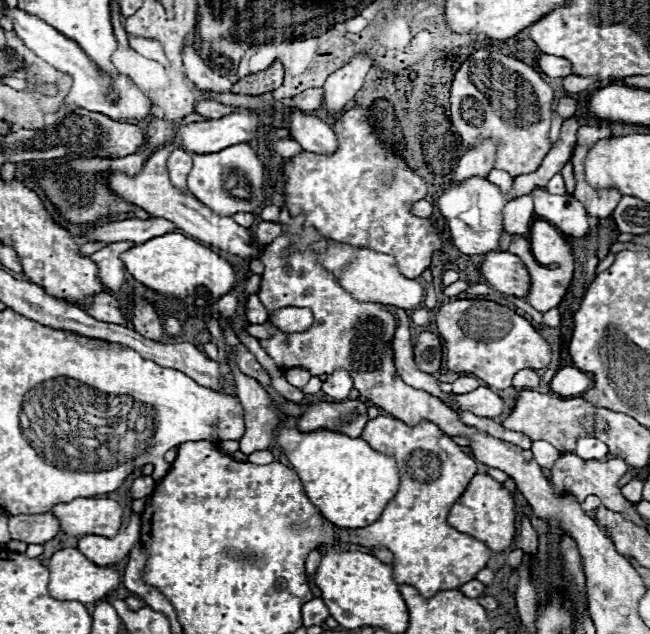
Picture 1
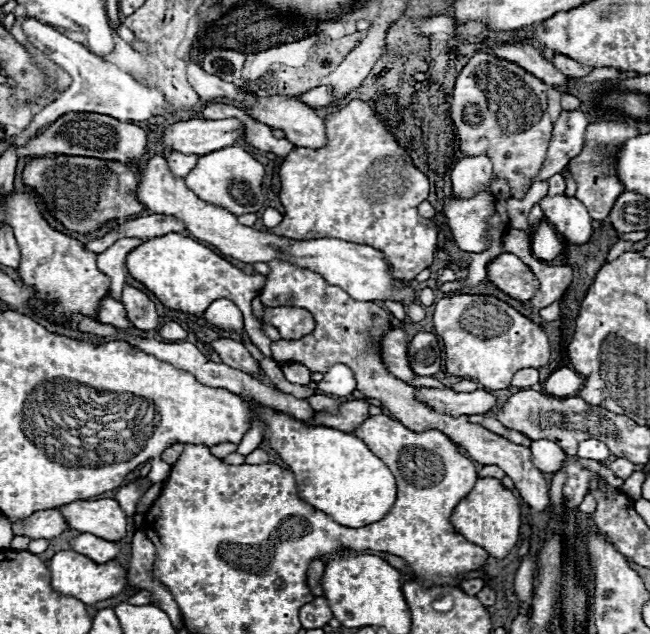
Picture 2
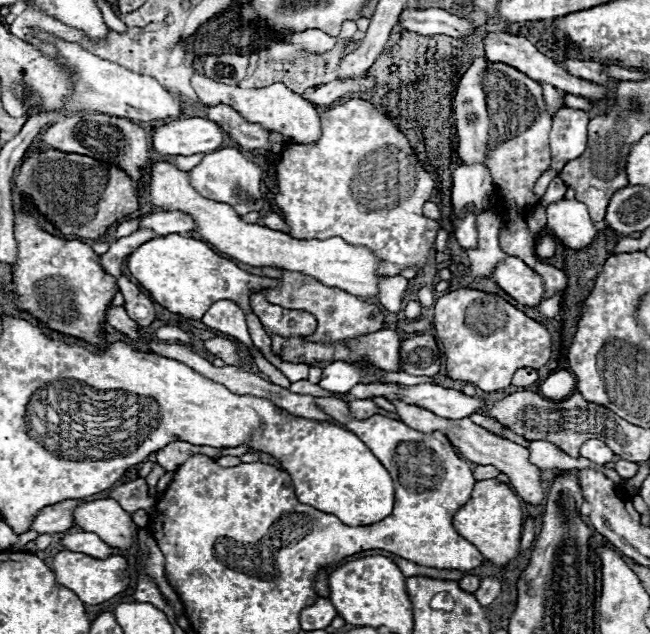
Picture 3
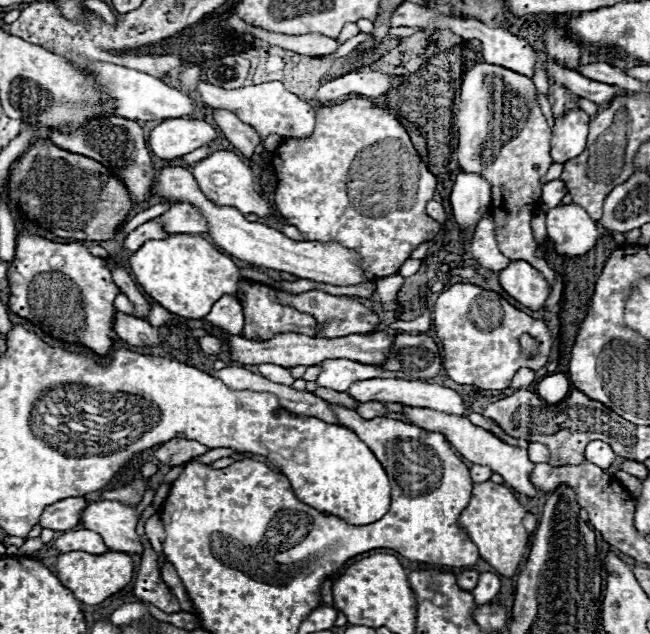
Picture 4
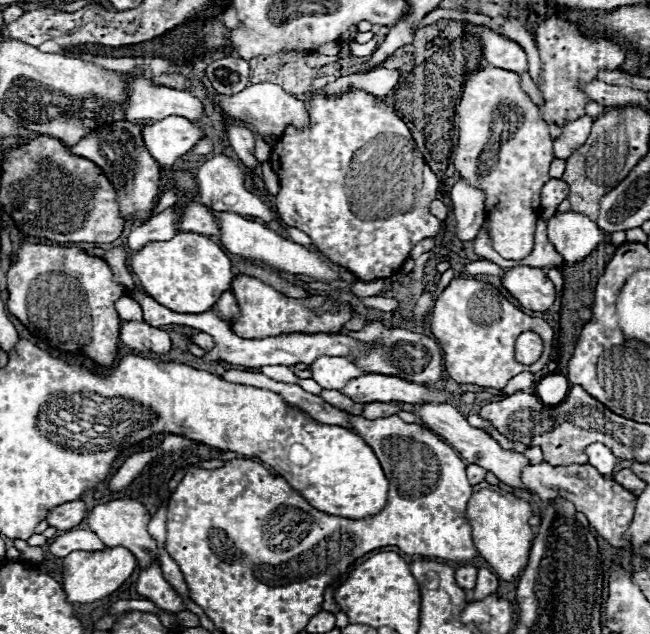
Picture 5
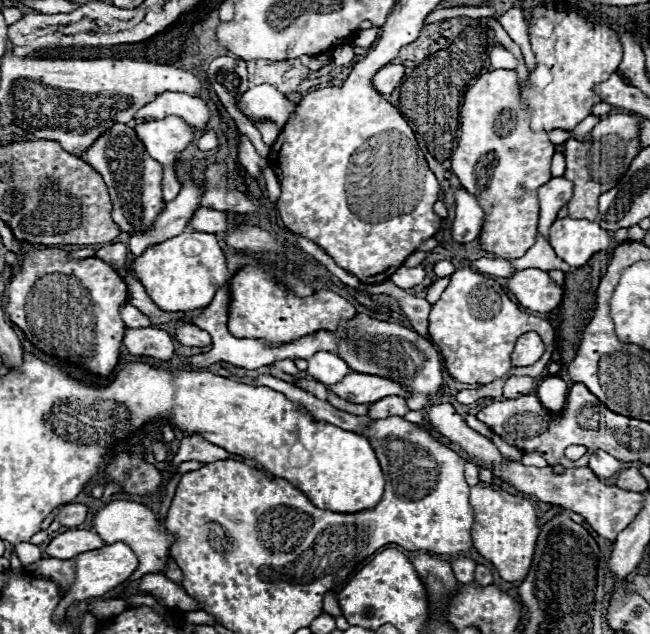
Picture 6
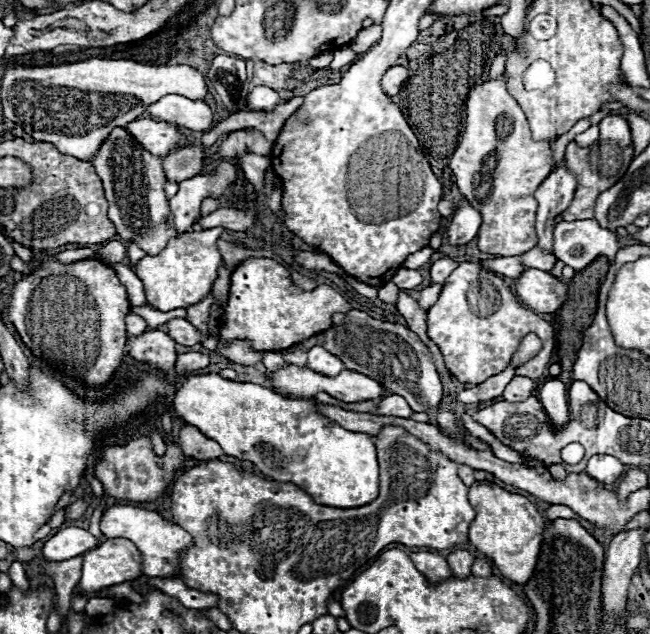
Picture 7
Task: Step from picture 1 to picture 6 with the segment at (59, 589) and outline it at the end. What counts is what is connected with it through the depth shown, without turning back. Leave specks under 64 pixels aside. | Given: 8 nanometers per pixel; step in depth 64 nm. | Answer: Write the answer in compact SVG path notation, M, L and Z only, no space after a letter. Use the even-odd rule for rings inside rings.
M116 542L110 546L104 546L100 550L90 550L90 552L82 552L78 556L72 558L74 560L74 582L68 588L66 596L62 598L60 606L62 610L66 610L72 602L80 602L80 600L90 600L90 598L100 598L104 594L108 594L112 588L116 588L118 584L122 584L136 568L138 568L138 558L132 552L132 548L124 542Z

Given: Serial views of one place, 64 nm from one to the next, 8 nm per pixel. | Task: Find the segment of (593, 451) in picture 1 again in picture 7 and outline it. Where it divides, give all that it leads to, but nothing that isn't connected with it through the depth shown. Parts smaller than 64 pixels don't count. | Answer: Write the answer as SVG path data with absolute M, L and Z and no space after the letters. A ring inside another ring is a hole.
M596 454L588 460L586 472L604 484L614 484L624 474L624 464L614 456Z

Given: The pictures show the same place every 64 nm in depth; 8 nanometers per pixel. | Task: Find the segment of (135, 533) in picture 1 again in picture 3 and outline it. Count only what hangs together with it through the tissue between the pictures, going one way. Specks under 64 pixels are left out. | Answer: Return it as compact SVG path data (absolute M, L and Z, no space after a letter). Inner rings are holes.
M76 532L76 534L68 534L62 544L66 546L66 550L72 552L82 552L88 556L94 556L98 560L104 560L106 556L112 556L116 550L112 546L108 546L106 542L102 542L96 534L92 532Z

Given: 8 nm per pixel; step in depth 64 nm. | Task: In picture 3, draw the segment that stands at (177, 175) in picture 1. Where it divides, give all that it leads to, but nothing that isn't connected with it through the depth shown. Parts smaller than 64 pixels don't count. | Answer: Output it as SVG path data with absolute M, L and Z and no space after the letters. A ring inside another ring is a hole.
M192 154L192 156L176 156L174 158L174 166L182 172L190 172L200 160L202 160L204 154Z

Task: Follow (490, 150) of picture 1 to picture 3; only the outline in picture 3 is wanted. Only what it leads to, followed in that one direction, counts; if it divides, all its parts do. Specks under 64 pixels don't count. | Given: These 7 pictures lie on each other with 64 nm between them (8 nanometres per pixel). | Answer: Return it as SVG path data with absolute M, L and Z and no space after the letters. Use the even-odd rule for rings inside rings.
M460 164L452 174L452 206L456 214L474 204L478 210L488 210L494 198L494 184L486 164Z

